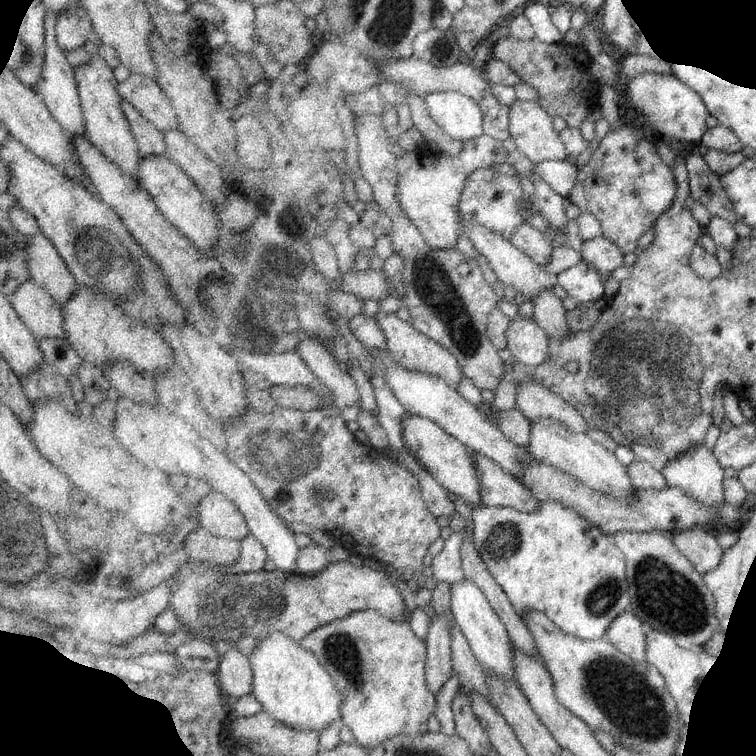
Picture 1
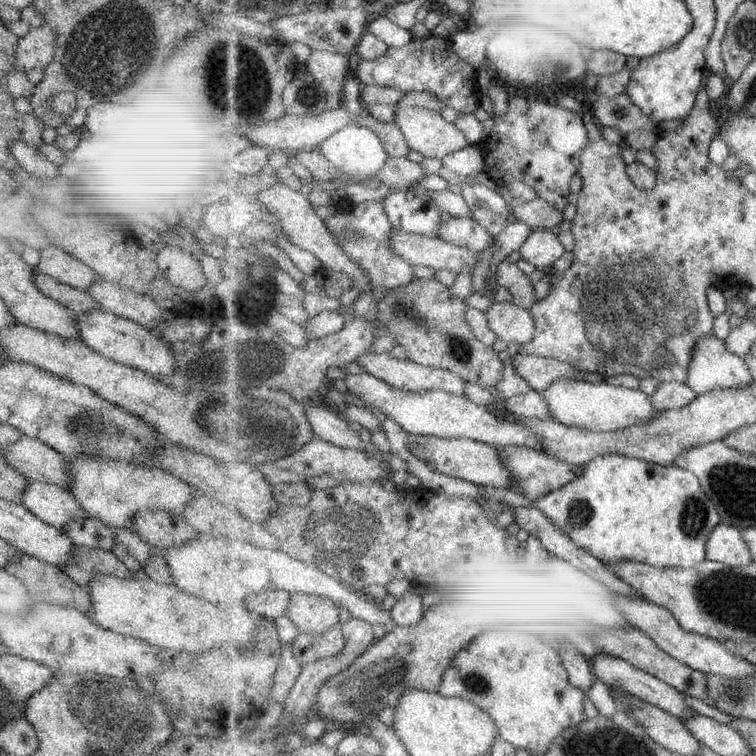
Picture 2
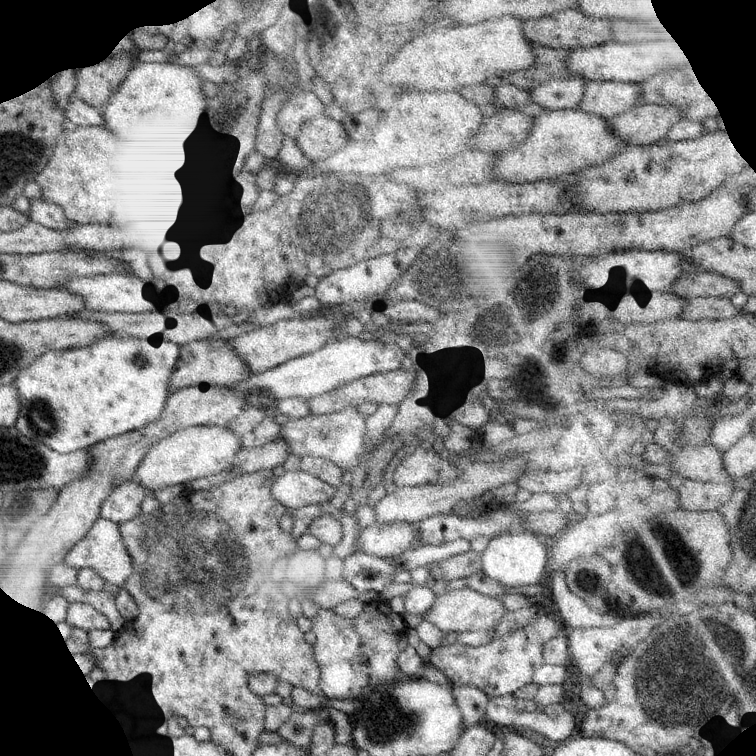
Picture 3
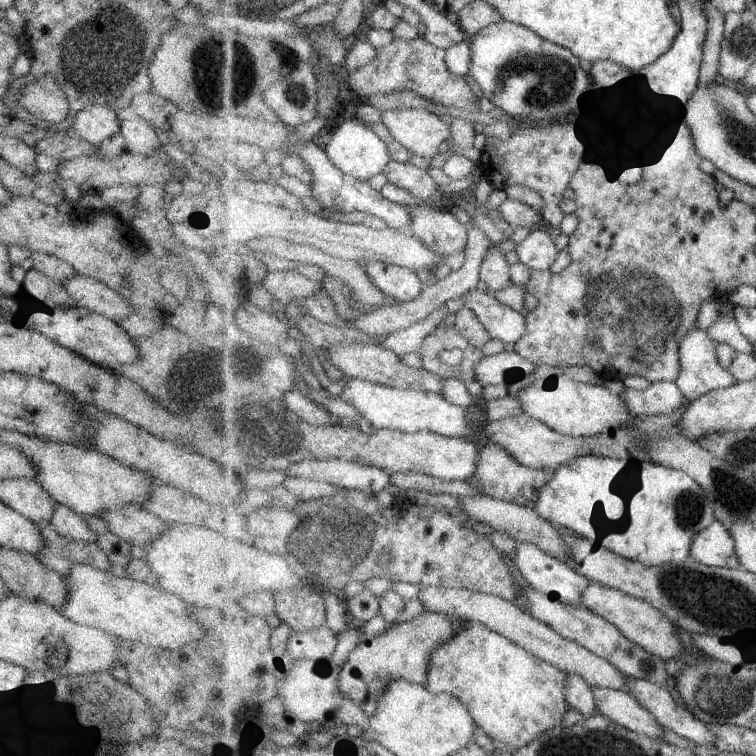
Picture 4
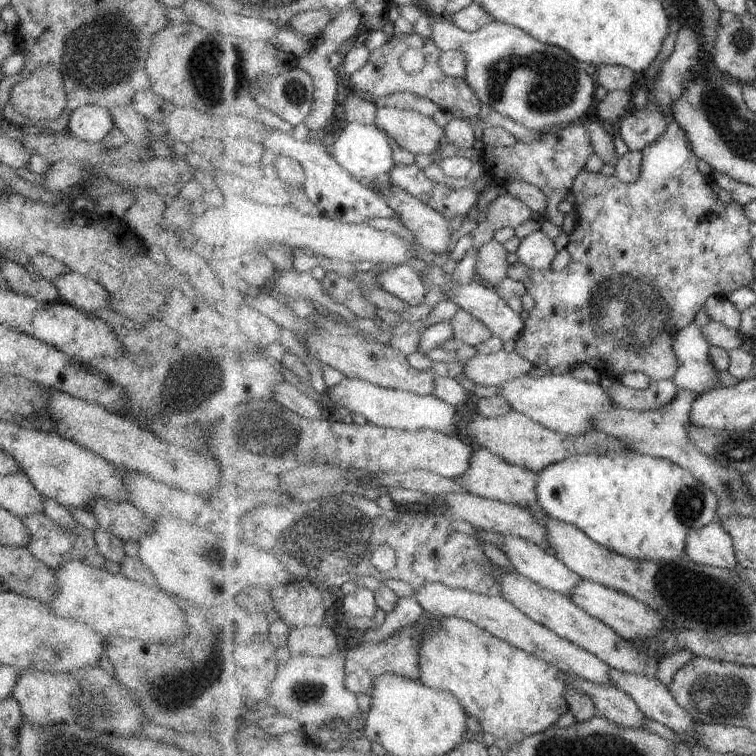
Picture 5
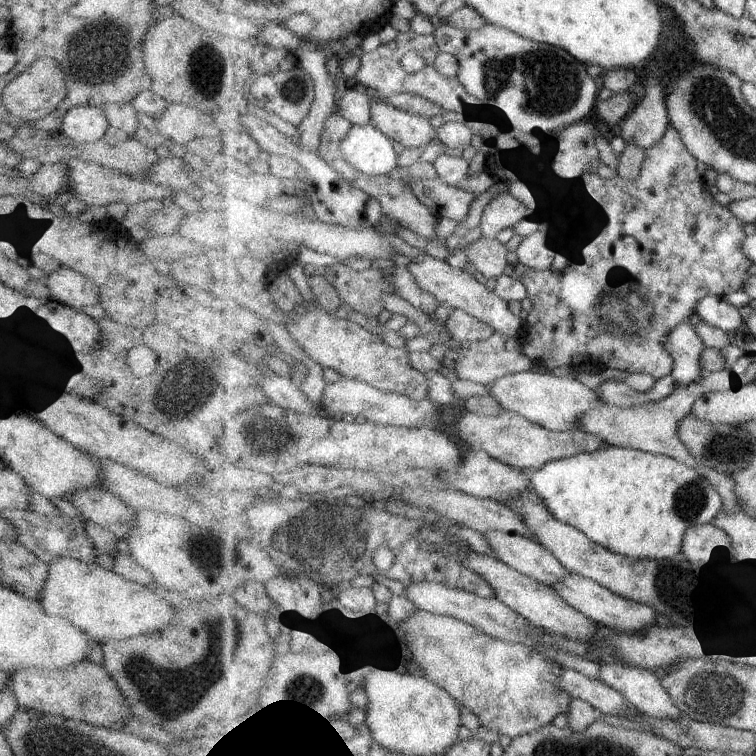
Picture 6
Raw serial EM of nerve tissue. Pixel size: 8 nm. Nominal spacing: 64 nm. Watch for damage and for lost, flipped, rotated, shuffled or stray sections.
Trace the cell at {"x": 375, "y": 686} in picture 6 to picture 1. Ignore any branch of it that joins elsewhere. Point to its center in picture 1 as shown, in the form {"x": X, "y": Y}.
{"x": 294, "y": 688}

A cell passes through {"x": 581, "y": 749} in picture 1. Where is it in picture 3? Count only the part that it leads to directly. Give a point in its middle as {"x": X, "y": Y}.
{"x": 14, "y": 304}

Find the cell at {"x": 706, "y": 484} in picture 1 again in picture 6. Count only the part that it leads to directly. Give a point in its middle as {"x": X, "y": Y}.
{"x": 685, "y": 344}

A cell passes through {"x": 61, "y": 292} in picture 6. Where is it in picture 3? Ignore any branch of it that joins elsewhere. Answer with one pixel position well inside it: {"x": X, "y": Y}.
{"x": 653, "y": 307}

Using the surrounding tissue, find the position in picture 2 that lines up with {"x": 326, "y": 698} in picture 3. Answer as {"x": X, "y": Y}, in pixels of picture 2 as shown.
{"x": 589, "y": 124}

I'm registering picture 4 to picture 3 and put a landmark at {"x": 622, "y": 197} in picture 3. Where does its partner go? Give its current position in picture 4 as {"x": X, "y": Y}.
{"x": 76, "y": 409}

